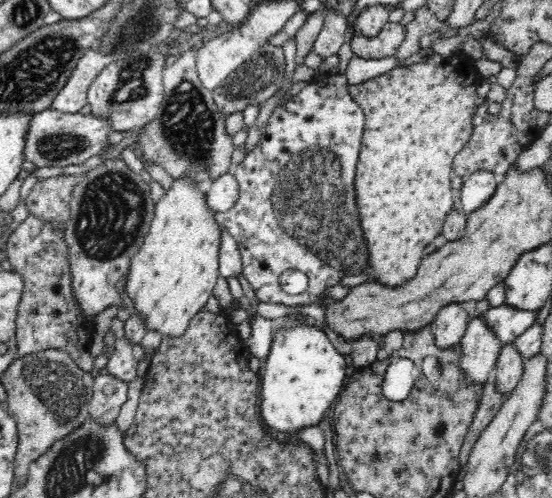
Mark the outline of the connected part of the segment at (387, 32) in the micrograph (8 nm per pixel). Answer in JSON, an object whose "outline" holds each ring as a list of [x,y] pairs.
{"outline":[[[389,21],[377,36],[367,37],[360,33],[350,40],[350,44],[358,57],[365,60],[379,60],[395,55],[405,37],[406,26]]]}

